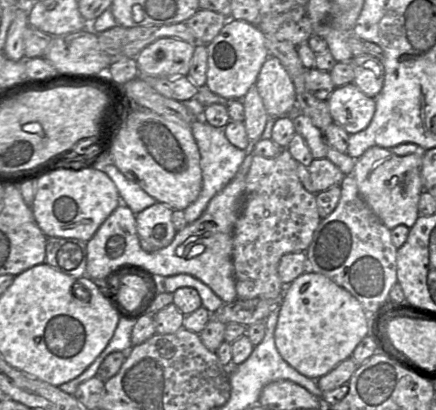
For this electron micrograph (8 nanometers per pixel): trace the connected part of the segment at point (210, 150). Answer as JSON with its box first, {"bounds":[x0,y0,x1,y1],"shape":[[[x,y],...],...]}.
{"bounds":[183,118,247,224],"shape":[[[197,118],[190,126],[200,153],[202,188],[196,201],[183,211],[188,224],[197,220],[209,201],[234,178],[247,155],[245,150],[240,150],[229,142],[225,136],[224,128],[213,127],[202,118]]]}

